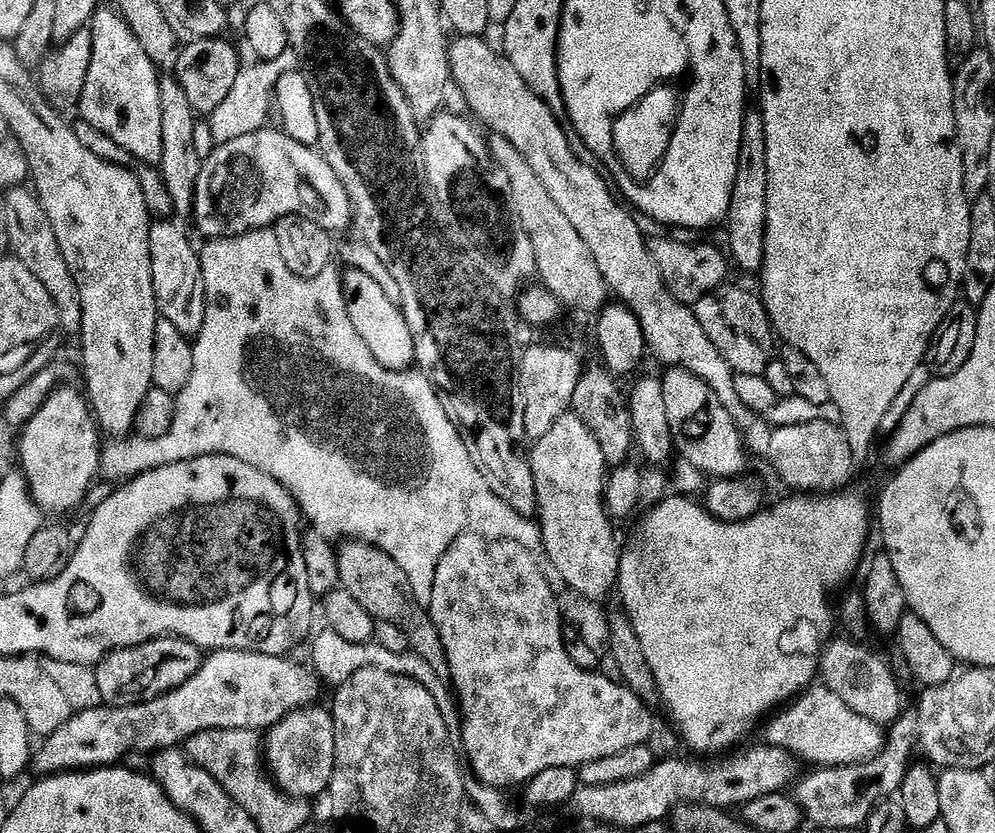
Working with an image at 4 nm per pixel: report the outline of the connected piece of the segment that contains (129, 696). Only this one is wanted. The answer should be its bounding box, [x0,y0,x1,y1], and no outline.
[94,636,205,708]

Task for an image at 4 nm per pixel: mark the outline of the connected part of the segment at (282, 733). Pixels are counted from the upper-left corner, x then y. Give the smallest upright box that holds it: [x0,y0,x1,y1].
[266,706,334,798]

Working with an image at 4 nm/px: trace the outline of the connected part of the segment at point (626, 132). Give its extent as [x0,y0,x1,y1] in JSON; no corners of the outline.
[614,88,682,182]

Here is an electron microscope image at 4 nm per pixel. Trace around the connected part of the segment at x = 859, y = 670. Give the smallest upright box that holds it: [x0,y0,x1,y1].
[818,639,904,726]

